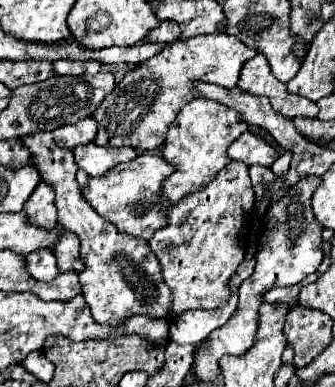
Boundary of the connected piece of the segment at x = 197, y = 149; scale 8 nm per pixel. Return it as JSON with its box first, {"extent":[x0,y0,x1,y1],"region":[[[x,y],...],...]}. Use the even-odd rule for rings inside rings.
{"extent":[163,98,247,202],"region":[[[195,98],[187,106],[181,108],[177,118],[173,120],[165,144],[163,144],[163,158],[175,164],[175,172],[163,184],[163,198],[169,202],[179,202],[183,196],[203,188],[209,180],[217,176],[229,164],[227,148],[233,140],[237,140],[247,130],[247,124],[239,120],[239,114],[233,108],[227,108],[219,102],[211,102],[205,98]]]}

